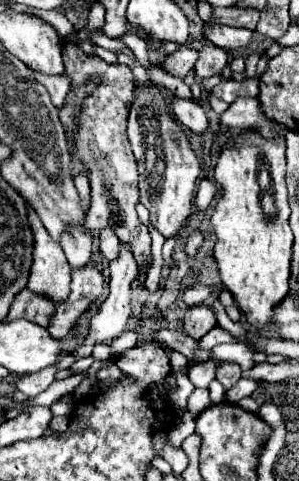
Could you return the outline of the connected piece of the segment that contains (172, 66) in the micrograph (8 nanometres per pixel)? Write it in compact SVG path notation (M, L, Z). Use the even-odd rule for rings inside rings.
M183 46L179 48L177 52L169 54L167 60L163 62L163 70L175 78L185 78L187 72L193 68L193 64L197 62L197 56L199 52L195 48L189 48L189 46Z

